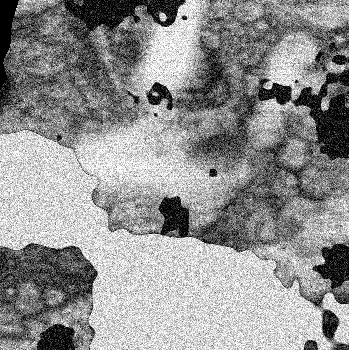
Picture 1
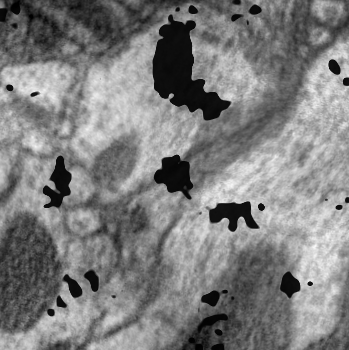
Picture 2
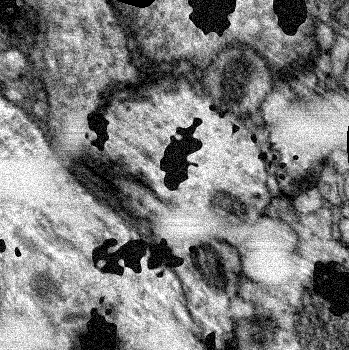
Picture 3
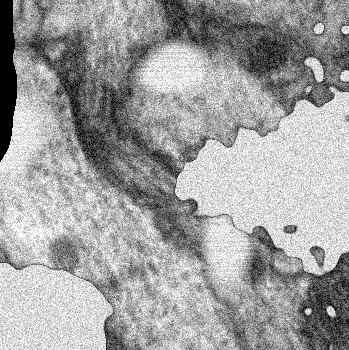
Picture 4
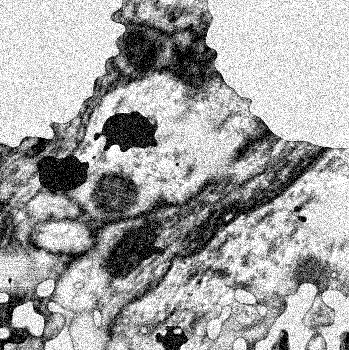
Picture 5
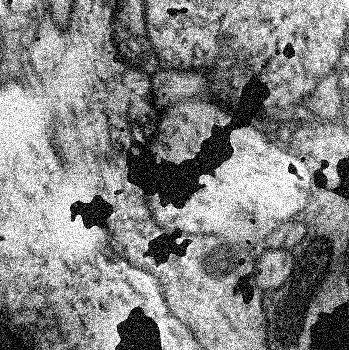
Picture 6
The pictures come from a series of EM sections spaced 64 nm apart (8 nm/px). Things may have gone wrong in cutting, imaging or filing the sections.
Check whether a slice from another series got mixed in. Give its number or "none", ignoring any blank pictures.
none

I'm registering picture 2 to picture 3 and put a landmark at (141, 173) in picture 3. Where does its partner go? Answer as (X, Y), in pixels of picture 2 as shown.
(206, 128)

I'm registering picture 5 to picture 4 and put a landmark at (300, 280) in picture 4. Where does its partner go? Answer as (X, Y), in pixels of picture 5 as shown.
(47, 253)

